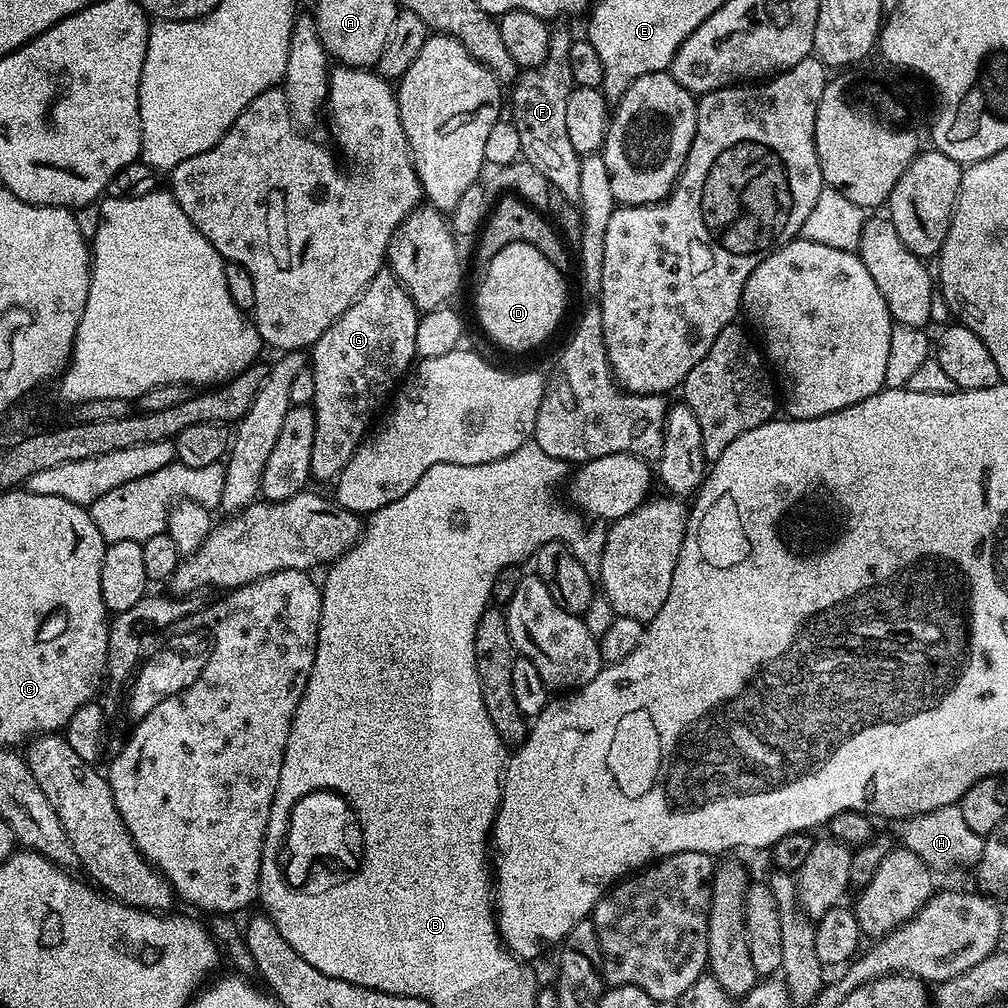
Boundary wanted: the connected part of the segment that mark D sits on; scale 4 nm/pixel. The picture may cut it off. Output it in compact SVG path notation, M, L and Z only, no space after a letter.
M514 242L506 250L498 250L485 268L488 269L476 292L476 316L481 330L508 352L528 352L550 339L568 304L565 273L555 268L542 250L526 242Z

